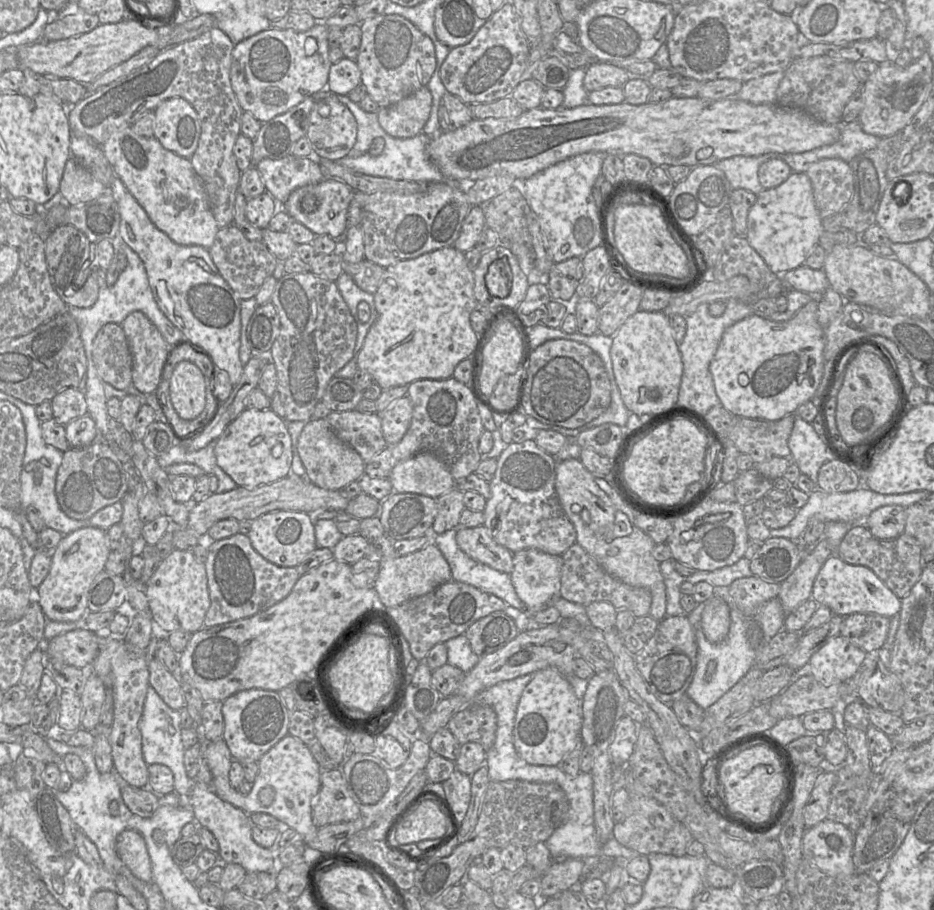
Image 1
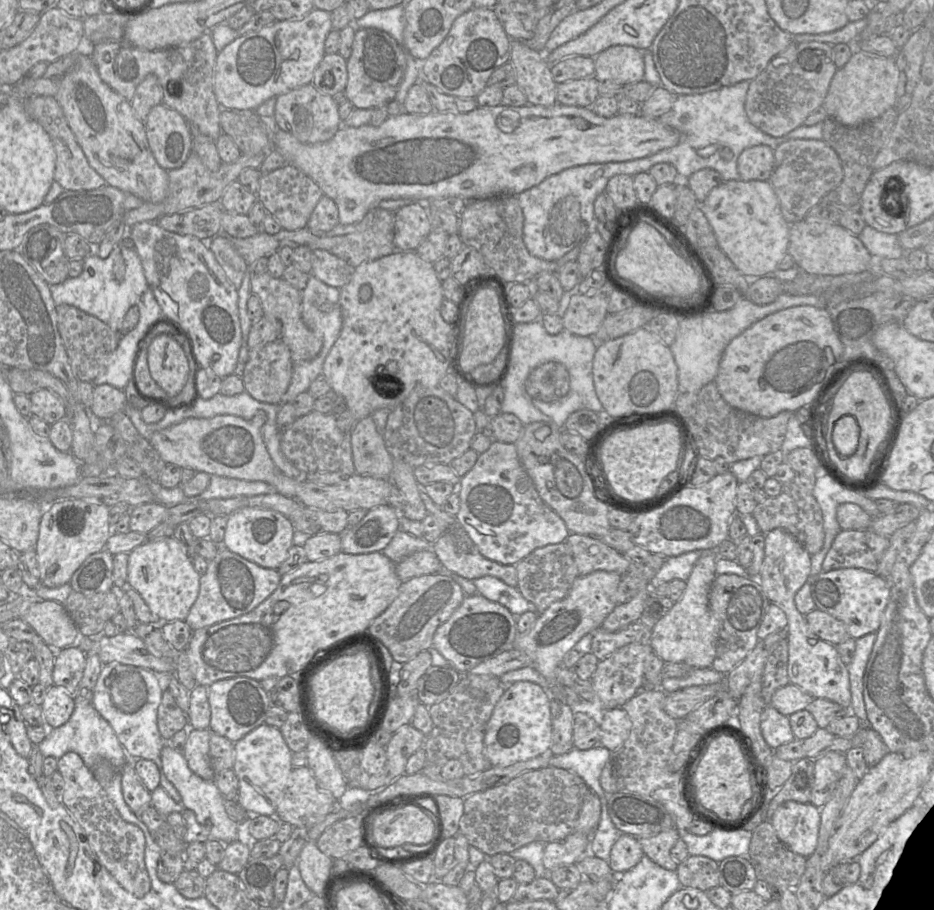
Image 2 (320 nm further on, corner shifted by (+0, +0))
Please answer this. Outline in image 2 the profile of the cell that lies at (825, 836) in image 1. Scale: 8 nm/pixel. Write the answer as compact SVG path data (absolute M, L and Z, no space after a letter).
M786 801L771 814L770 822L790 850L808 858L818 844L820 809L812 803Z

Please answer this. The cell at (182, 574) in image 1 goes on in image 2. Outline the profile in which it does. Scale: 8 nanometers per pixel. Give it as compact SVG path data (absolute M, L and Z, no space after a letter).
M173 537L145 541L128 556L127 583L161 620L185 621L198 597L200 577L183 545Z

